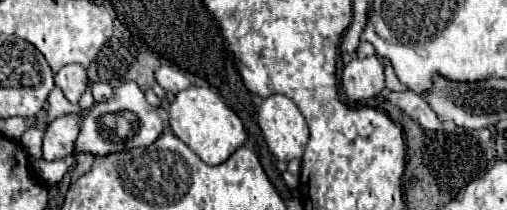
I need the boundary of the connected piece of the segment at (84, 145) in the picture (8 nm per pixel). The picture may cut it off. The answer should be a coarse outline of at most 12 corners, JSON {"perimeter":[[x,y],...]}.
{"perimeter":[[135,81],[95,103],[79,153],[149,147],[163,121]]}

